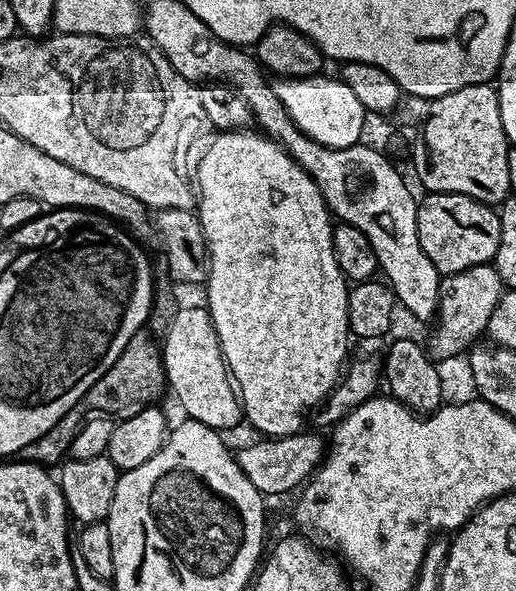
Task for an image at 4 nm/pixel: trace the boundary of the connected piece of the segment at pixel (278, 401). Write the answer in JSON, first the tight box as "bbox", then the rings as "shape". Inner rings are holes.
{"bbox":[194,128,350,438],"shape":[[[241,128],[237,130],[226,130],[217,133],[216,139],[208,146],[208,151],[200,158],[200,167],[195,167],[194,170],[194,186],[198,191],[198,217],[202,226],[202,232],[204,233],[204,239],[208,245],[208,276],[206,279],[206,287],[208,286],[208,302],[206,301],[206,309],[208,315],[212,317],[212,323],[216,329],[216,335],[220,341],[220,347],[222,348],[222,356],[224,362],[228,365],[229,375],[238,391],[238,397],[240,399],[240,405],[242,407],[243,417],[246,422],[249,422],[254,429],[257,430],[257,435],[267,436],[268,438],[281,438],[282,436],[290,436],[291,434],[299,434],[305,429],[304,421],[308,418],[308,413],[319,407],[321,403],[327,399],[332,390],[336,387],[336,383],[340,381],[342,377],[342,371],[345,369],[346,361],[344,357],[348,354],[348,342],[350,343],[350,331],[348,329],[348,292],[350,289],[350,283],[345,278],[344,273],[338,268],[338,260],[334,260],[334,240],[332,239],[332,228],[334,225],[333,215],[328,209],[328,205],[324,203],[324,197],[322,192],[318,188],[318,184],[314,184],[314,180],[296,163],[294,159],[289,156],[282,147],[280,147],[273,138],[268,137],[263,132],[257,132],[255,129],[248,130],[249,128]]]}

